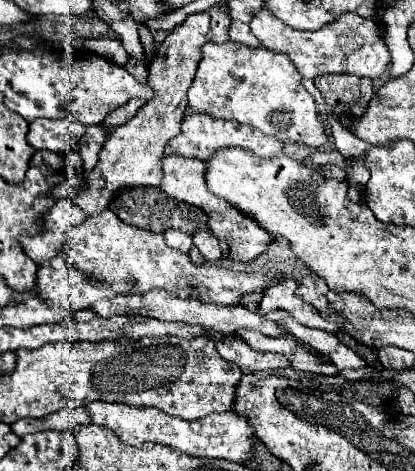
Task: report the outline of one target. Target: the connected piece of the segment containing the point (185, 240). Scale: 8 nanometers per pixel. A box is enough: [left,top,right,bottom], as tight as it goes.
[163,231,193,251]

